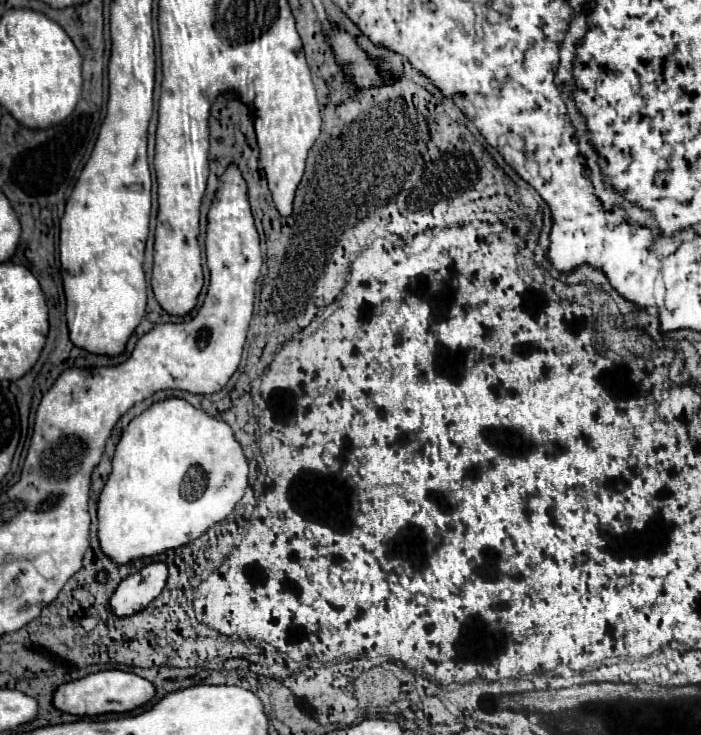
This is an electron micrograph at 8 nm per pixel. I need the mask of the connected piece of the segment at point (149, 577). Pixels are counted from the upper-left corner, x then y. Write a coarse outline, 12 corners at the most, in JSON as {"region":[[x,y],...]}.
{"region":[[164,562],[126,576],[110,606],[132,616],[160,596],[168,578]]}

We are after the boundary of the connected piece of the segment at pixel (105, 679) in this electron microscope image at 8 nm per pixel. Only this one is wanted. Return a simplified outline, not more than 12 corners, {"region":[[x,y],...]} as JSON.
{"region":[[104,670],[58,686],[74,716],[122,714],[150,702],[154,684]]}

